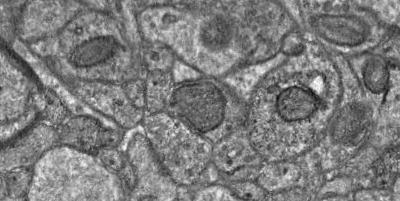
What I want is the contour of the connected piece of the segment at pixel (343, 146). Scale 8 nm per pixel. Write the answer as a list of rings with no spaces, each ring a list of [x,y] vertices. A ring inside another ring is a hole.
[[[337,52],[328,53],[340,75],[341,96],[320,139],[313,147],[294,159],[302,169],[303,177],[324,176],[325,181],[337,176],[336,169],[365,144],[374,128],[373,112],[364,96],[356,75],[350,68],[348,57]]]

